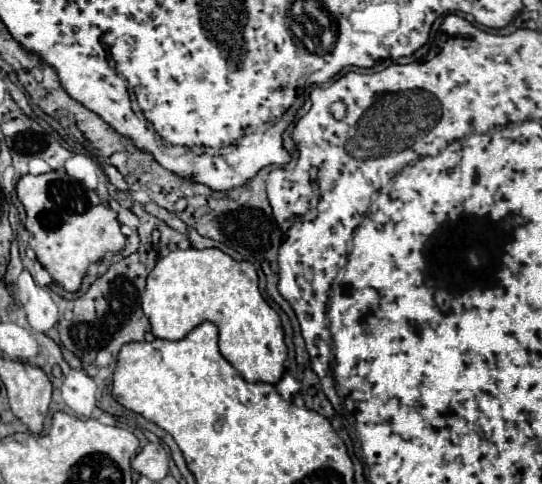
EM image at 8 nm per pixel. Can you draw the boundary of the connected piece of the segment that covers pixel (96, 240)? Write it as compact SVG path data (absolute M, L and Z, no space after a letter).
M50 171L36 177L24 175L20 177L16 191L26 209L24 227L30 233L28 245L34 249L38 261L48 269L54 283L66 291L74 293L80 289L90 263L104 259L106 253L118 253L126 245L116 211L104 205L92 189L62 171Z

